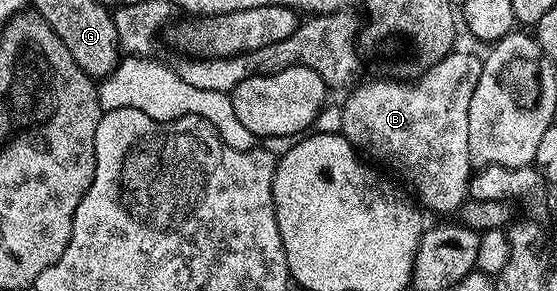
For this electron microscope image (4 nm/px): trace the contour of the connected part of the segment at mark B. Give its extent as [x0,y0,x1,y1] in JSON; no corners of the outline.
[340,51,481,215]

